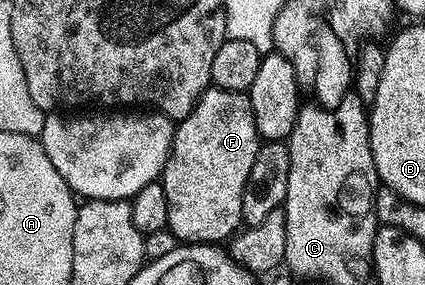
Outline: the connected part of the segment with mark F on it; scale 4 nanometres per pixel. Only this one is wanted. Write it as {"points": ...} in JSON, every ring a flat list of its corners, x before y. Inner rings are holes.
{"points":[[214,86,206,88,199,95,191,113,175,124,175,137,163,167,161,183,169,202,167,228,180,242,218,245,223,242,219,240,226,241,236,235,237,229,243,224,241,194,245,194,245,182,249,178,249,169,253,167,253,158,257,158,260,143,251,97,246,92,221,90]]}

